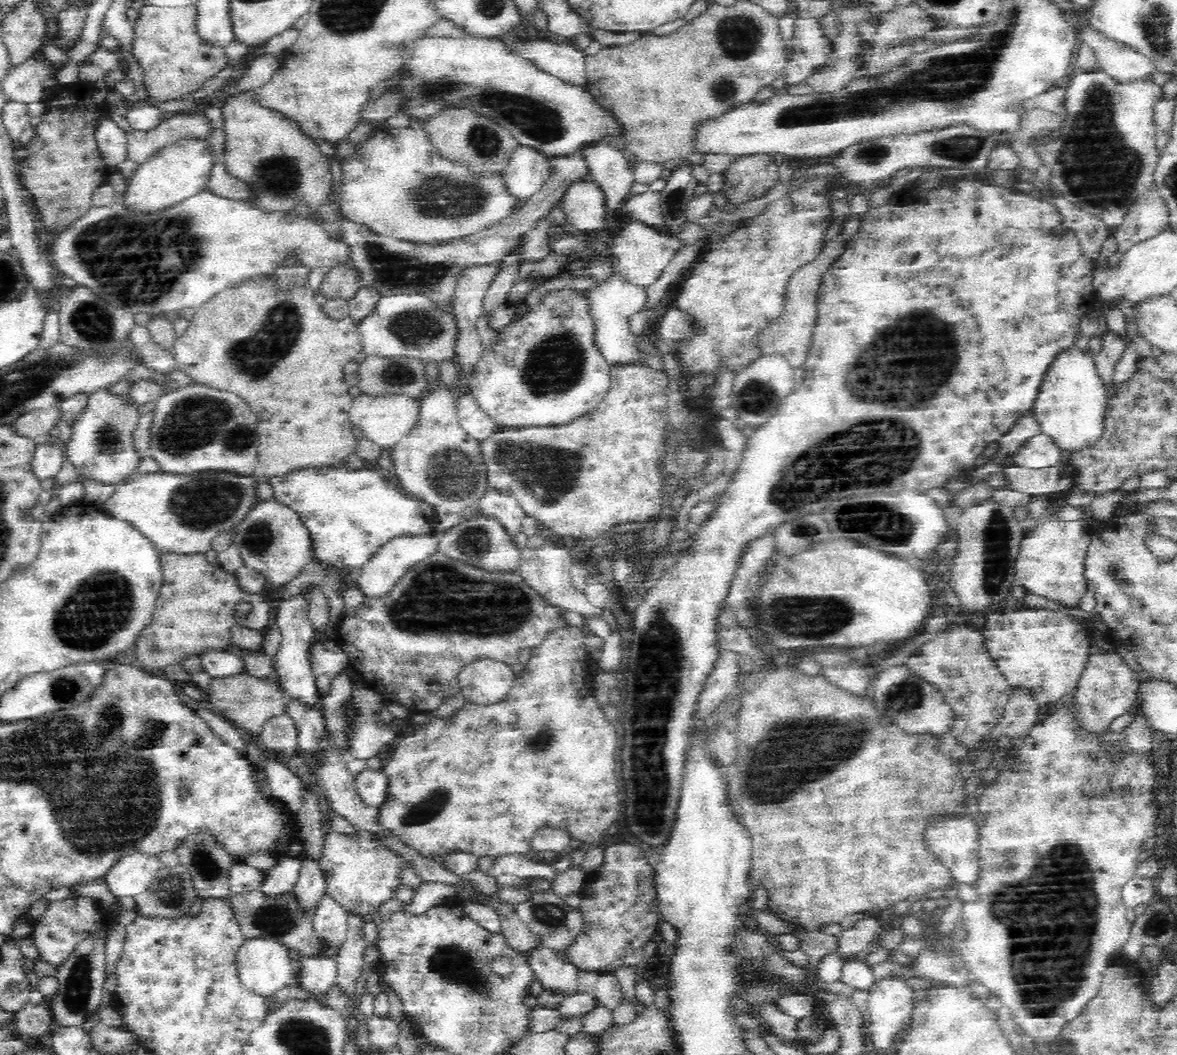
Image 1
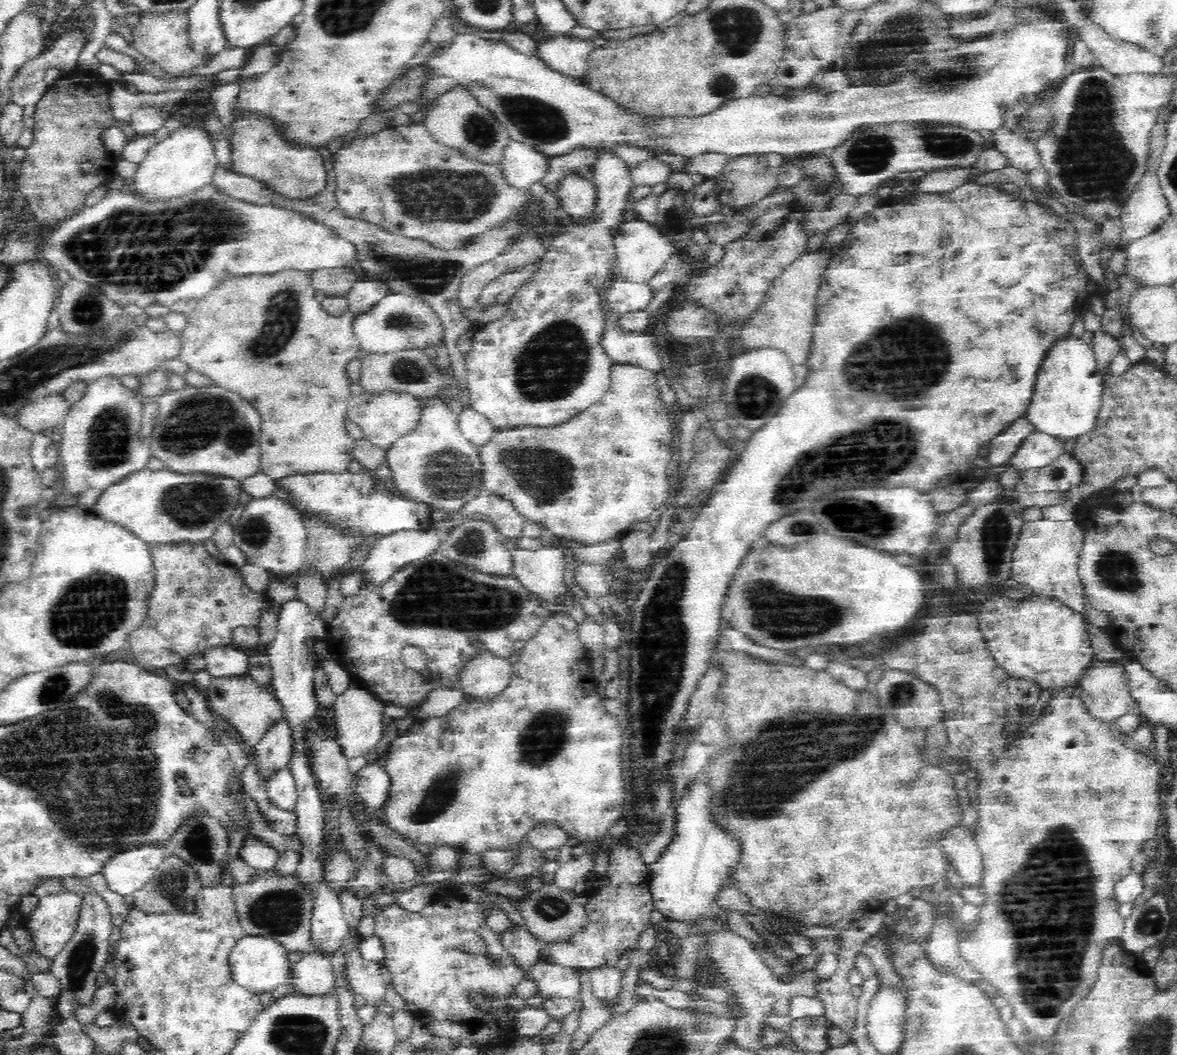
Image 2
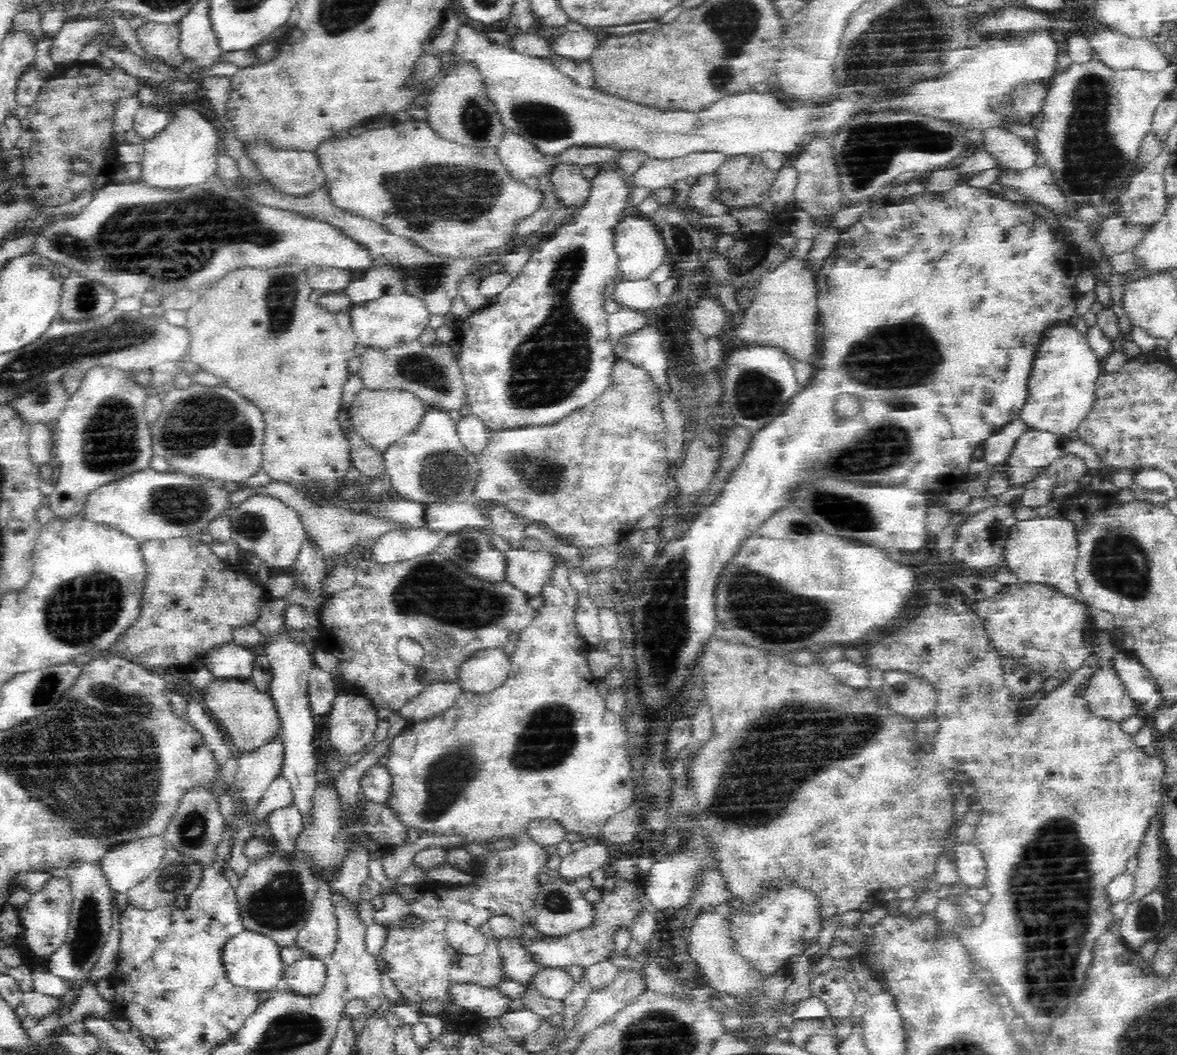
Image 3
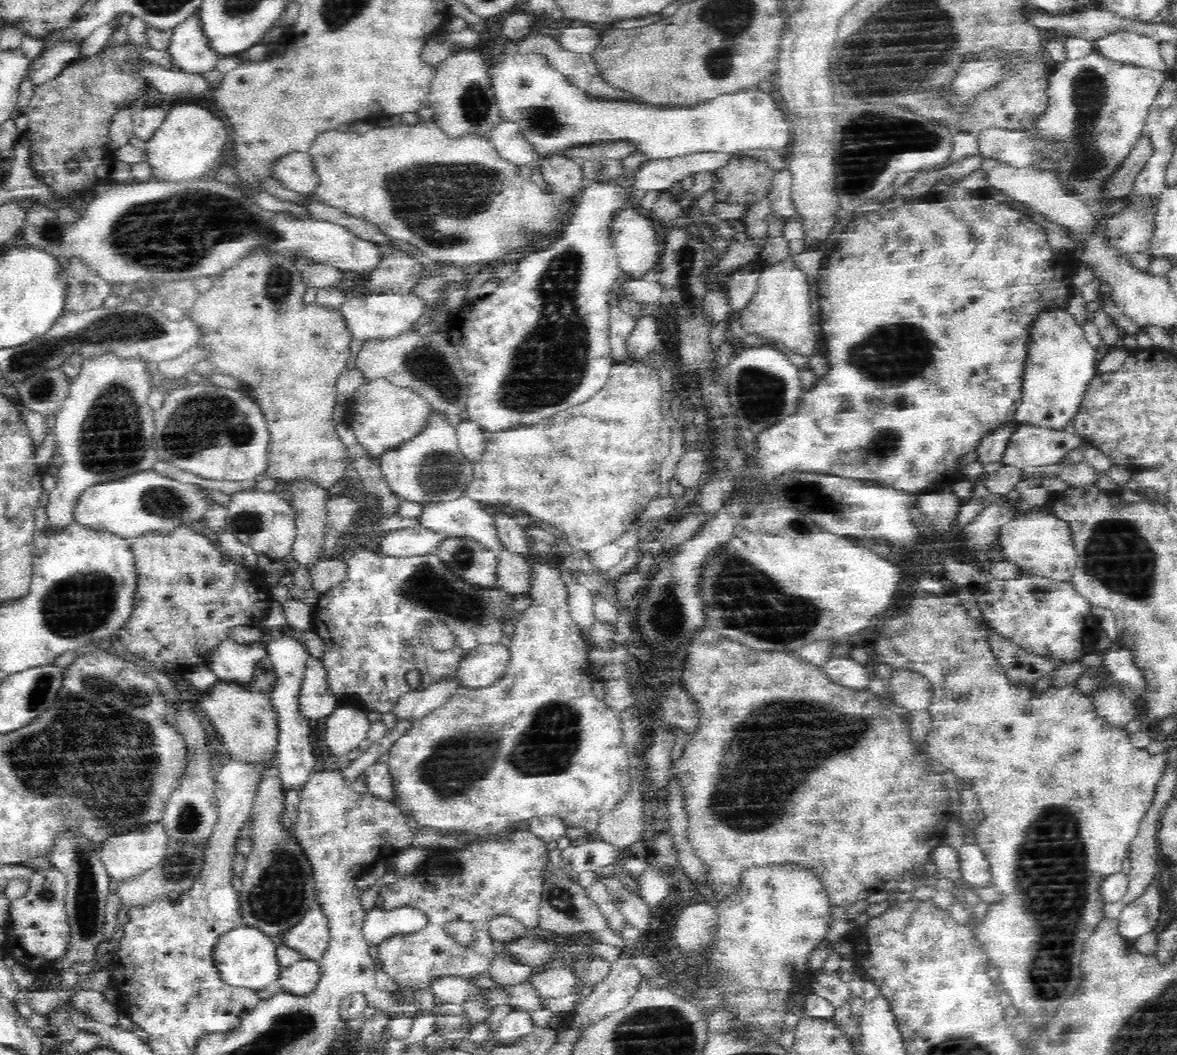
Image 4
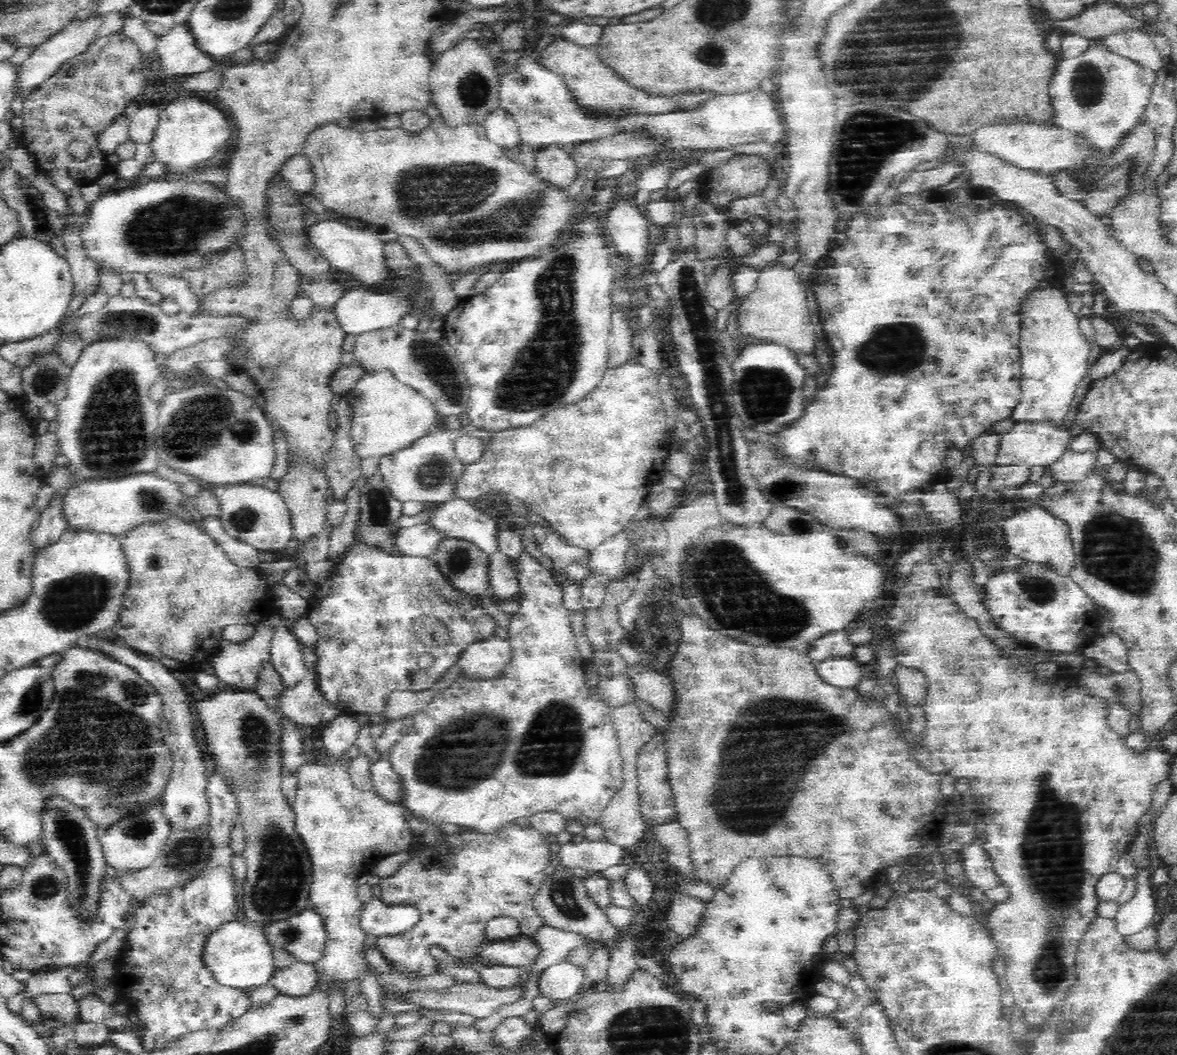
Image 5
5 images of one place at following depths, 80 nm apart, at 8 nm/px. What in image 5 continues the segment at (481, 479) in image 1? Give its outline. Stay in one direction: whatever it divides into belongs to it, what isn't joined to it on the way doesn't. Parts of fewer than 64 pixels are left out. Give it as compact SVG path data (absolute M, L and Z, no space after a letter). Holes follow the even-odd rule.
M442 424L426 437L412 442L408 448L381 458L379 471L389 493L403 503L414 501L440 504L454 498L456 477L466 465L454 454L453 444L457 436L457 430L450 430Z

